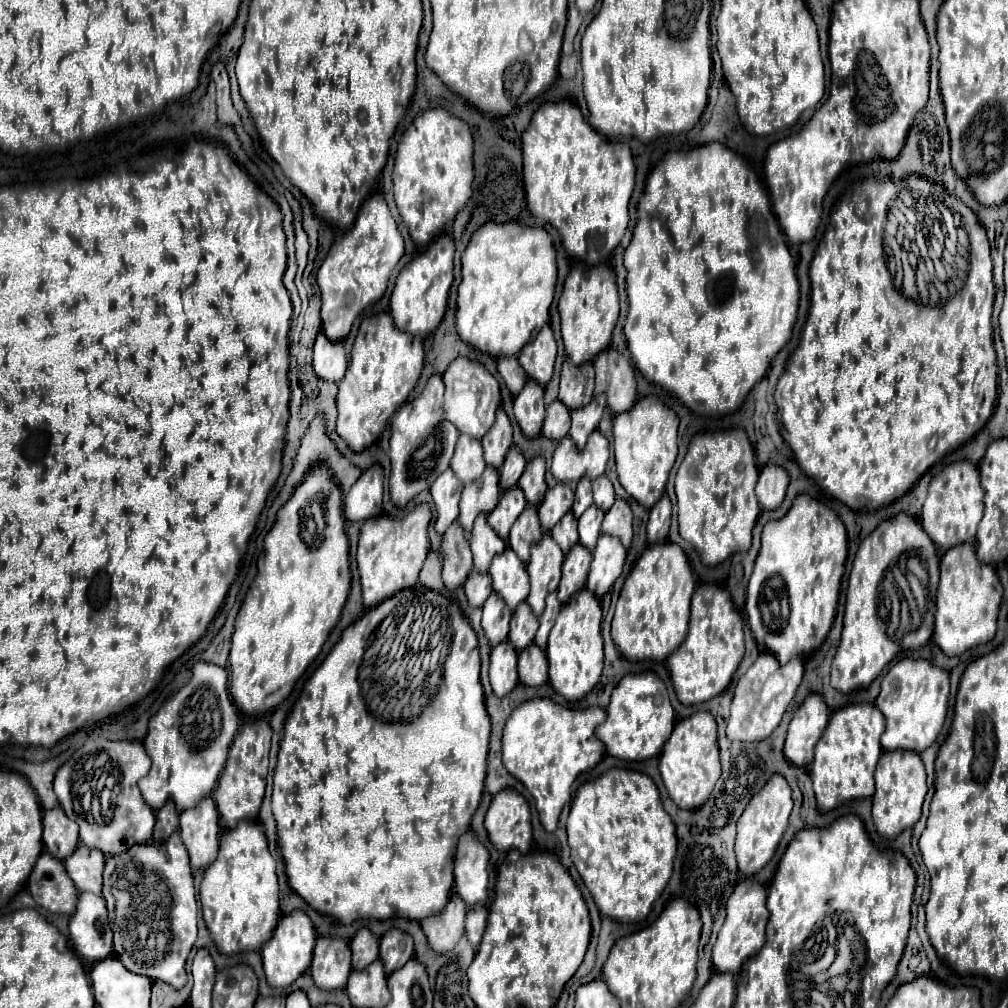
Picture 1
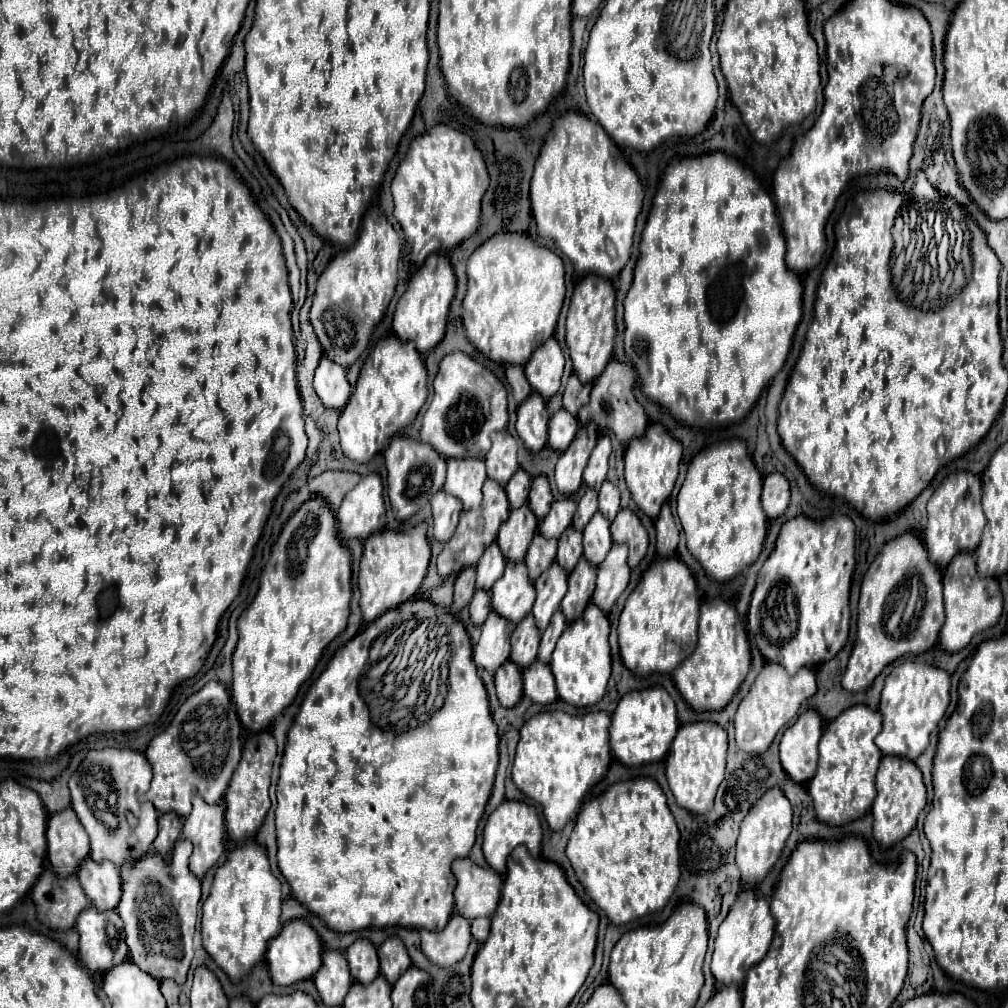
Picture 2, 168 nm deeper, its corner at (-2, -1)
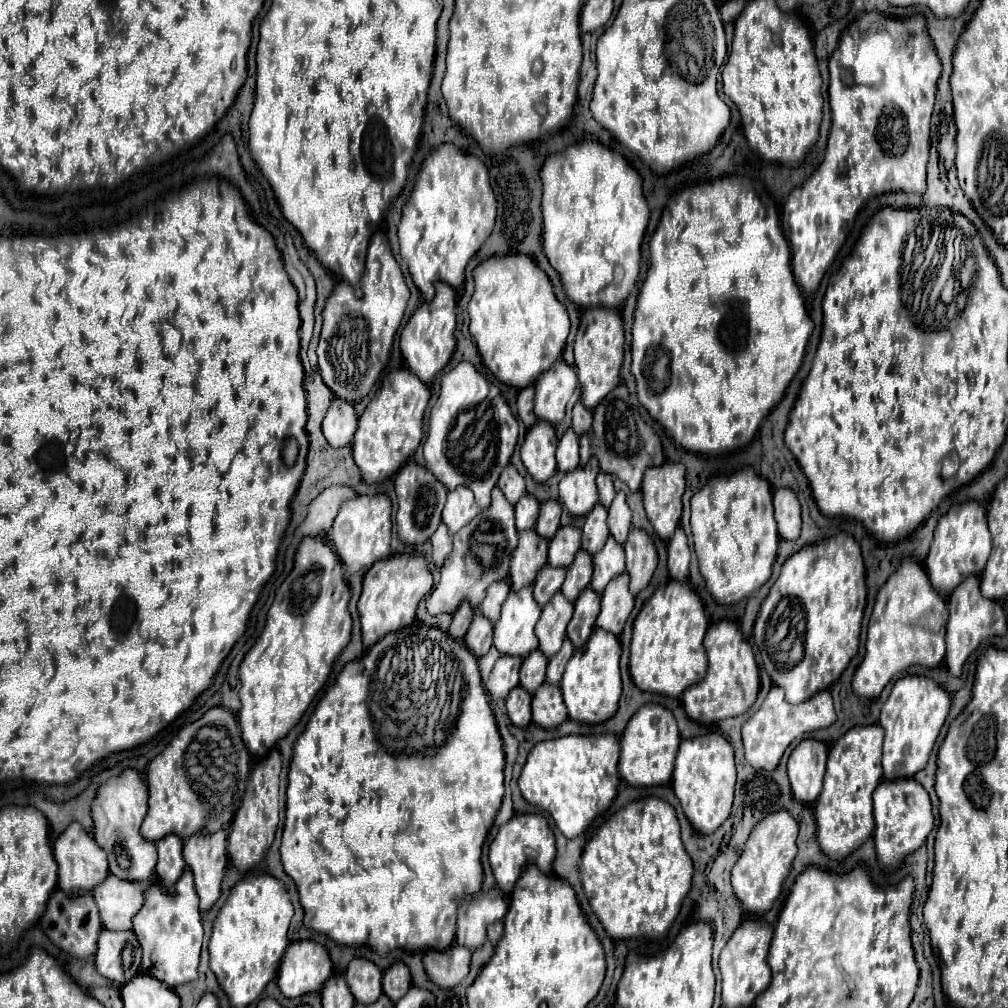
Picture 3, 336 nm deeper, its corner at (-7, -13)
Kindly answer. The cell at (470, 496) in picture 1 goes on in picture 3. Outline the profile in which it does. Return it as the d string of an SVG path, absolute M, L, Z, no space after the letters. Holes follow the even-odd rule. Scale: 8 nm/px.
M495 487L491 507L481 511L467 527L463 527L463 531L453 535L453 549L441 565L441 579L437 589L425 597L427 611L431 615L453 613L463 601L471 603L471 607L479 607L487 587L499 579L509 577L509 561L517 547L517 535L513 505L507 503L501 489Z

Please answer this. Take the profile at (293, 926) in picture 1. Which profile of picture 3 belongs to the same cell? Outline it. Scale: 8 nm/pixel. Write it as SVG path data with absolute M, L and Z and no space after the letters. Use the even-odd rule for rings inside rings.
M295 941L287 947L277 983L285 997L301 997L323 989L333 965L327 949L315 941Z

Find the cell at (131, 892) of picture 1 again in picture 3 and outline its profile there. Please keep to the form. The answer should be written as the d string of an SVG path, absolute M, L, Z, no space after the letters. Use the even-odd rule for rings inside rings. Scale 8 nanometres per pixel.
M185 869L181 879L177 881L177 895L171 897L165 889L159 891L157 883L149 887L145 893L145 905L133 919L133 931L143 949L141 971L163 981L169 989L175 989L181 983L189 983L197 979L203 927L199 913L199 899L195 895L191 871Z

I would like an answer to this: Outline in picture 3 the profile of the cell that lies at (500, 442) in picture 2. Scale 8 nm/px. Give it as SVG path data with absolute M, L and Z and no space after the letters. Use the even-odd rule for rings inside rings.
M513 465L505 467L505 471L499 477L497 487L503 491L507 501L513 503L513 505L525 495L525 481L523 481L523 477L517 473L517 469Z

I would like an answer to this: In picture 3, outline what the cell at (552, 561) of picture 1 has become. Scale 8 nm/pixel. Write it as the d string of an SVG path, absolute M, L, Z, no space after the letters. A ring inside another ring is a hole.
M555 593L553 599L543 607L541 619L535 627L535 635L539 639L539 651L547 659L555 655L555 651L559 651L571 615L573 615L573 603L569 603L561 593Z

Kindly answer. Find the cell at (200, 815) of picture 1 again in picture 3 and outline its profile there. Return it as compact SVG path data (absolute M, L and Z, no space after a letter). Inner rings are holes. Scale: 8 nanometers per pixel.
M197 833L183 843L183 857L195 875L199 911L205 913L221 895L221 881L227 869L227 833Z

